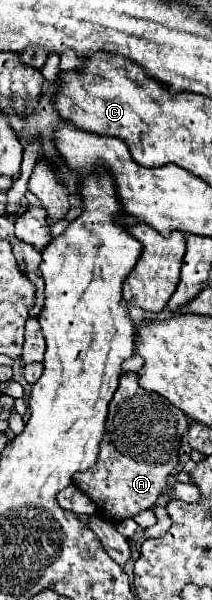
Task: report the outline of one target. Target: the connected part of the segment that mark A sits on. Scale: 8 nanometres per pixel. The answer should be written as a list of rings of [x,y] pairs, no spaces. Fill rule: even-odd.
[[[137,372],[121,374],[119,388],[115,390],[113,400],[109,402],[107,430],[99,444],[97,462],[89,470],[75,474],[73,484],[77,484],[77,488],[83,490],[97,504],[97,516],[107,518],[111,522],[123,520],[123,518],[133,518],[141,510],[155,508],[159,504],[159,498],[167,490],[167,478],[179,466],[179,444],[181,444],[181,436],[187,430],[187,426],[189,426],[187,416],[179,408],[169,404],[163,396],[147,392],[139,386]]]

